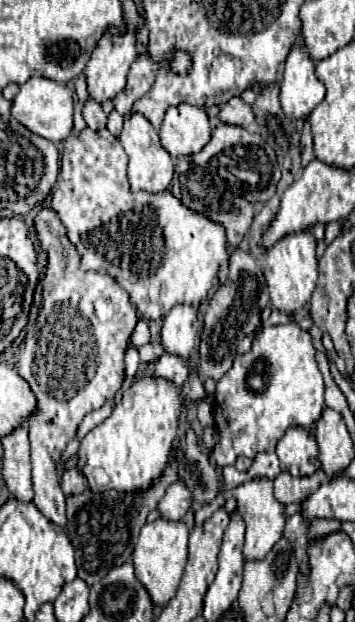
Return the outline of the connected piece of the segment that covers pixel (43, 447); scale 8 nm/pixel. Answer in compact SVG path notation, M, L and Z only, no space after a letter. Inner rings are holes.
M43 208L39 212L39 220L49 226L51 242L41 240L41 246L47 254L47 270L43 278L43 294L39 304L39 314L35 324L27 330L25 340L17 350L17 372L31 386L31 392L37 398L35 414L27 420L29 424L29 440L31 440L31 476L33 476L33 502L37 508L61 528L65 528L65 494L59 486L59 470L57 464L67 442L75 436L79 422L85 414L101 408L107 400L113 400L117 390L125 378L123 356L129 346L129 336L137 324L137 310L129 300L129 294L111 278L97 272L81 272L79 270L79 254L67 242L65 228L57 214L51 208Z

